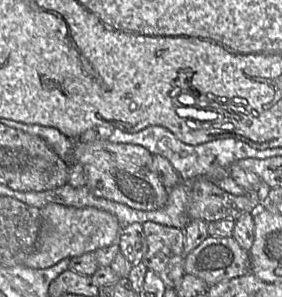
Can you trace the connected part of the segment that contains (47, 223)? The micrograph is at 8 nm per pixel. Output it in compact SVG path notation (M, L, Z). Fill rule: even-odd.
M57 203L41 209L41 228L35 249L23 265L32 269L46 269L65 258L72 258L117 243L123 226L118 218L95 207L75 208Z

